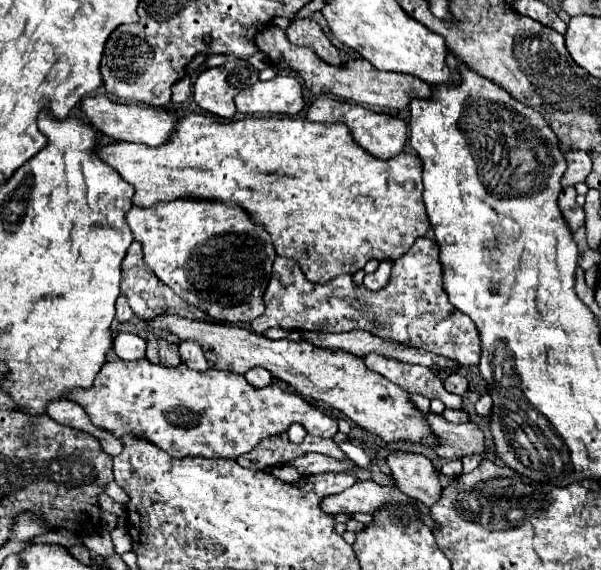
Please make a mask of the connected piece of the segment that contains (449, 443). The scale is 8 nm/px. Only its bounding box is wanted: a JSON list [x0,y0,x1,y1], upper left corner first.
[426,414,486,460]

